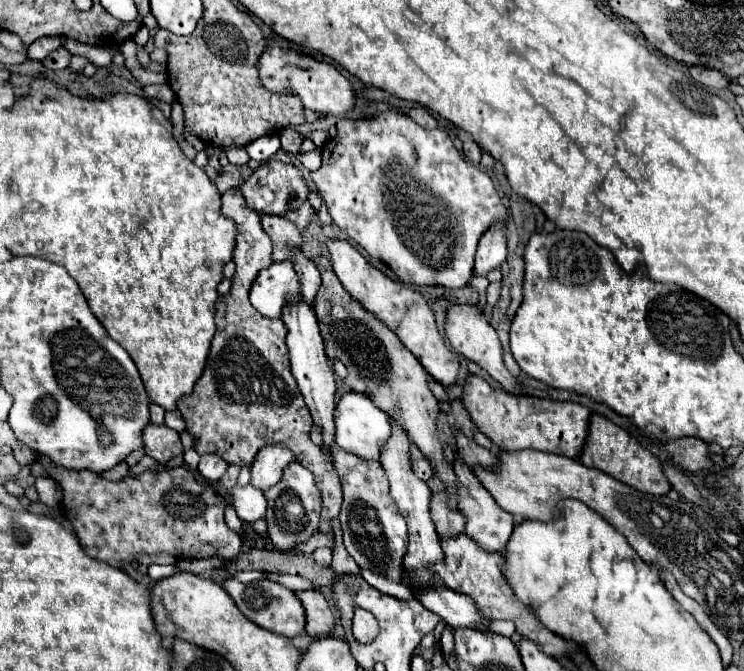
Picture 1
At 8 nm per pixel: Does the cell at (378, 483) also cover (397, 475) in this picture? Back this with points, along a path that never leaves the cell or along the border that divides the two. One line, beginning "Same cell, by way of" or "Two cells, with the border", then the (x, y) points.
Two cells, with the border (379, 460), (388, 477), (390, 496), (396, 503), (398, 512), (404, 517), (408, 527), (408, 549), (403, 559)

